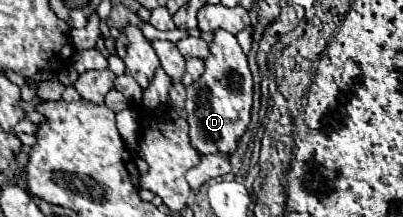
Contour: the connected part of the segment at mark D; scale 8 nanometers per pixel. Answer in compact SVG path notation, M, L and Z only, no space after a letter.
M217 30L215 32L215 40L211 42L211 54L209 58L205 58L205 74L193 84L193 94L189 94L189 86L187 86L187 122L189 122L189 138L191 138L191 146L207 156L207 154L215 154L221 152L223 156L231 156L237 150L237 140L243 136L243 132L249 126L251 120L251 104L253 104L253 78L247 66L247 56L243 54L237 38L225 30Z

